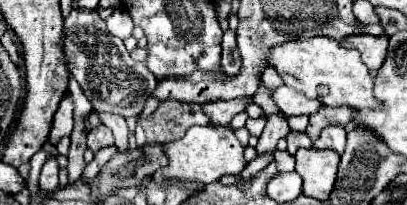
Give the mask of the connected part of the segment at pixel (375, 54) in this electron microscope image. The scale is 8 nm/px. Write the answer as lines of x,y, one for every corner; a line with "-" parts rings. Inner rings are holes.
354,34
346,40
342,40
342,46
356,48
362,54
362,62
376,72
384,60
386,60
386,48
388,48
388,36
370,36
370,34

